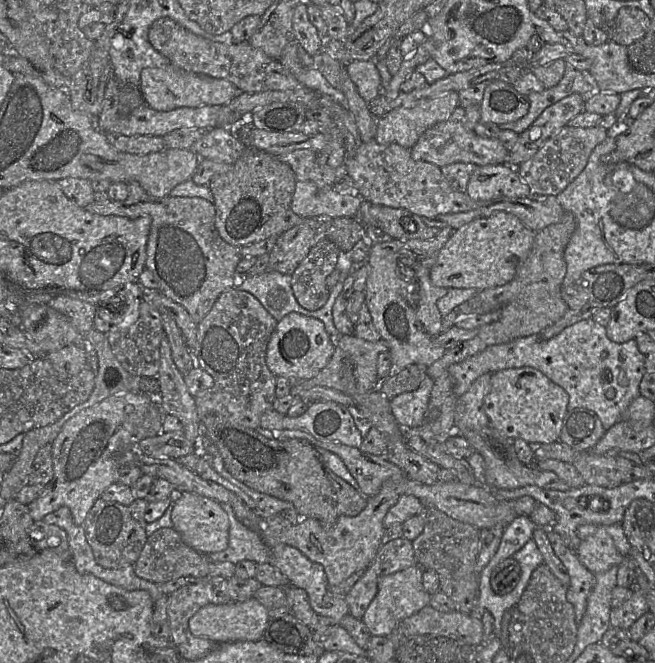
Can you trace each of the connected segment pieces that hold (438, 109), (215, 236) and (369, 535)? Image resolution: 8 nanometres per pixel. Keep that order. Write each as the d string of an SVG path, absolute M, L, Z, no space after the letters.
M449 91L413 107L395 108L377 118L374 140L381 145L396 143L410 149L427 129L448 119L458 106L459 92Z
M136 181L127 183L129 195L123 201L109 200L92 202L85 209L102 216L115 215L136 219L141 216L151 217L151 227L146 246L145 267L151 271L158 282L158 291L170 300L186 309L191 319L198 324L211 310L218 297L234 287L235 274L242 259L240 248L224 241L215 227L216 209L212 202L201 197L163 196L148 194Z
M382 487L377 495L367 497L367 506L360 514L354 517L340 516L329 527L314 518L302 518L297 524L290 524L279 515L264 515L262 539L269 548L283 543L298 549L310 561L323 566L329 587L334 587L354 573L364 572L373 563L386 531L383 520L399 497L395 489Z

